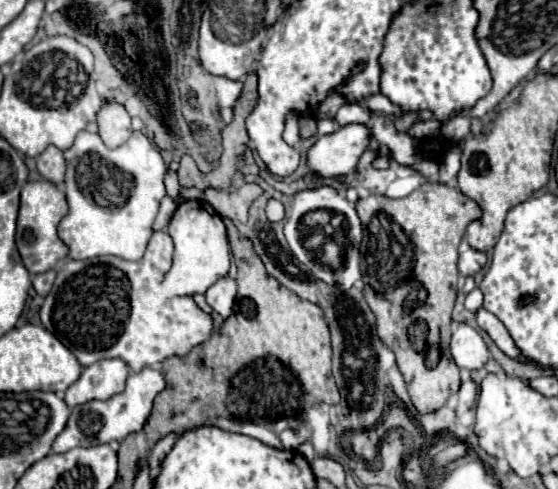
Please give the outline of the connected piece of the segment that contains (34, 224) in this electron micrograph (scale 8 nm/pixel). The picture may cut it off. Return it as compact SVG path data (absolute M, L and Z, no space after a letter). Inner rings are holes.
M40 180L40 182L28 182L22 188L20 196L20 214L18 214L18 228L16 228L16 246L20 250L20 256L24 260L24 266L30 274L40 274L56 266L58 260L68 256L68 248L58 238L56 228L58 222L66 216L68 204L66 196L60 188L54 184Z

